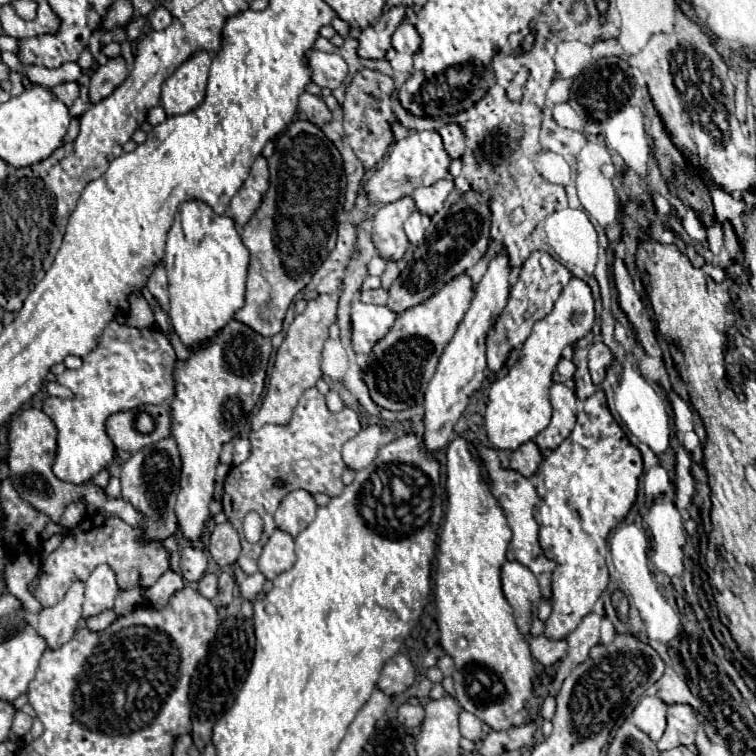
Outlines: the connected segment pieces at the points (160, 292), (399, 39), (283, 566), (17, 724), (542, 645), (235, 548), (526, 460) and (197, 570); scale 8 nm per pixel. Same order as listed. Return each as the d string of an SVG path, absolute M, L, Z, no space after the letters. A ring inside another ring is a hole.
M157 265L157 267L155 267L153 275L151 275L149 281L147 281L147 289L149 289L149 293L159 301L161 309L167 313L167 309L169 309L169 299L167 299L167 277L165 277L163 265Z
M401 23L391 37L391 47L395 51L407 53L407 55L413 55L419 49L419 45L421 45L421 37L419 37L417 29L409 23Z
M275 529L275 533L269 537L267 545L263 547L263 553L259 557L259 571L273 581L279 573L289 571L295 563L295 551L293 551L293 537L285 531Z
M17 711L15 713L15 717L13 717L13 733L17 737L23 737L25 733L29 733L31 725L33 725L33 719L29 715L25 715L23 711Z
M543 635L531 637L529 645L531 645L531 655L543 667L553 667L555 663L559 663L565 657L565 651L567 651L567 643L565 641L551 641L551 639L543 637Z
M229 521L215 525L209 541L209 553L219 567L227 567L237 561L241 553L241 541L237 529Z
M529 441L529 443L521 445L517 451L511 453L509 469L517 471L517 473L521 473L521 475L525 475L525 477L531 477L531 475L537 471L541 459L543 459L543 457L541 457L539 447L537 447L533 441Z
M185 547L181 551L181 575L185 581L193 583L203 577L207 569L207 557L201 549L197 547Z

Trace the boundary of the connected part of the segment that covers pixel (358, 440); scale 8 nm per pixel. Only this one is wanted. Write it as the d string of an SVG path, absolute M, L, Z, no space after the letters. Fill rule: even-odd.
M369 425L343 445L343 451L341 451L343 463L349 469L359 471L361 467L367 467L377 457L377 451L385 447L385 443L391 443L393 439L395 437L389 429L379 425Z

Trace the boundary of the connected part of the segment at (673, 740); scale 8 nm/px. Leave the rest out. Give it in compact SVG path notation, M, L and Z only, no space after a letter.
M669 705L667 729L665 729L665 735L657 741L657 749L669 751L679 745L691 747L695 739L695 725L697 725L697 719L689 705Z

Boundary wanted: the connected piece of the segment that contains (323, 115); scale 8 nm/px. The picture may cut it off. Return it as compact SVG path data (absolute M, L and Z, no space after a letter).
M303 93L299 97L299 111L307 115L307 119L317 127L323 127L327 121L331 121L331 111L323 103L323 99L311 93Z

